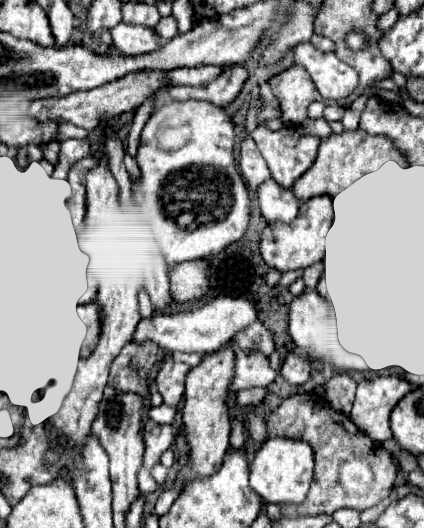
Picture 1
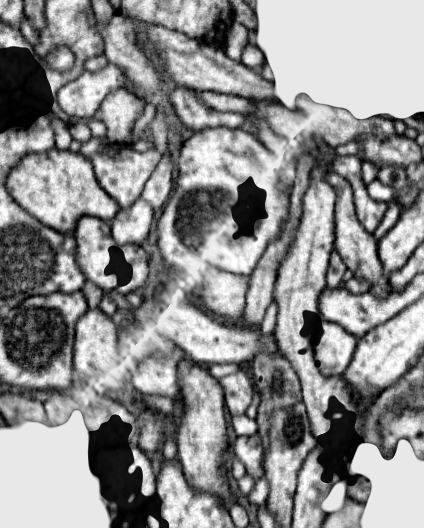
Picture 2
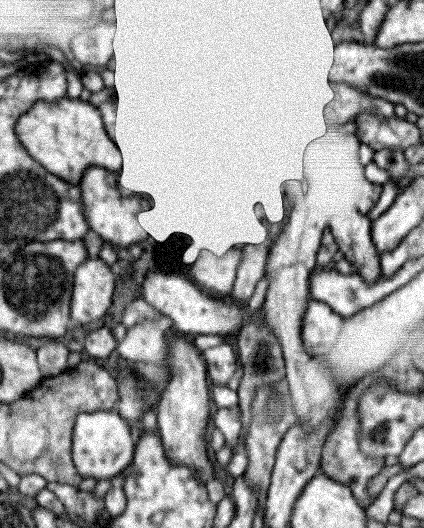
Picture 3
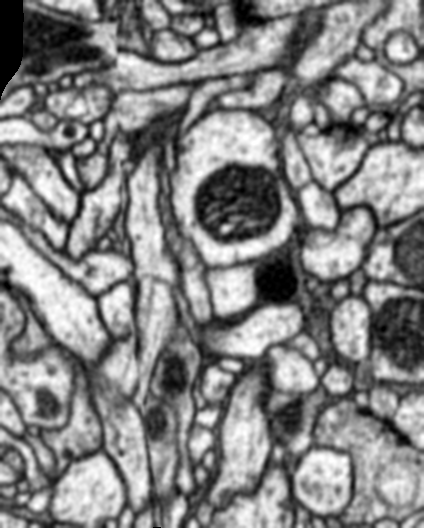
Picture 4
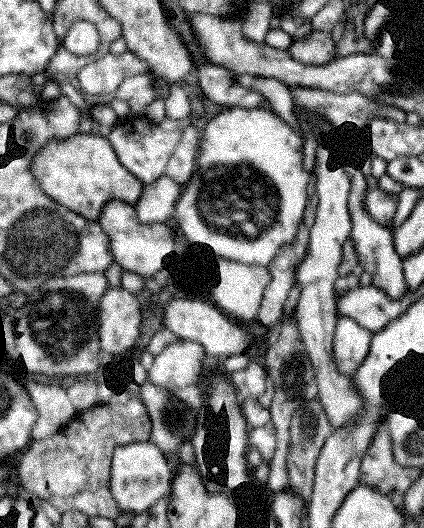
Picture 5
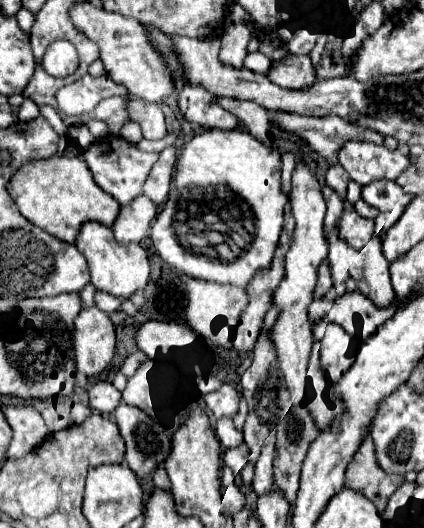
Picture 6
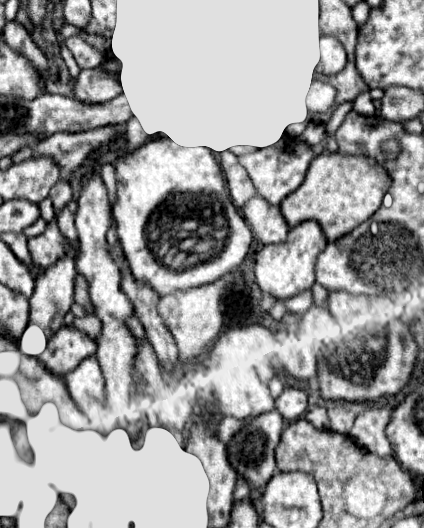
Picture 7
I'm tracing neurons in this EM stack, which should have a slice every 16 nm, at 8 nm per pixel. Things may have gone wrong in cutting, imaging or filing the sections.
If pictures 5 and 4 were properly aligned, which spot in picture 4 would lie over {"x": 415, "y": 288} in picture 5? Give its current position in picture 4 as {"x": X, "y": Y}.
{"x": 55, "y": 250}

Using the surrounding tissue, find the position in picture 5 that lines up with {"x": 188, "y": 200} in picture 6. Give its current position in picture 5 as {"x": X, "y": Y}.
{"x": 212, "y": 178}

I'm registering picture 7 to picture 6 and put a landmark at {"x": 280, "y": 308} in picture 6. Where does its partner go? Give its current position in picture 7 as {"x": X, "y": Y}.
{"x": 127, "y": 320}

